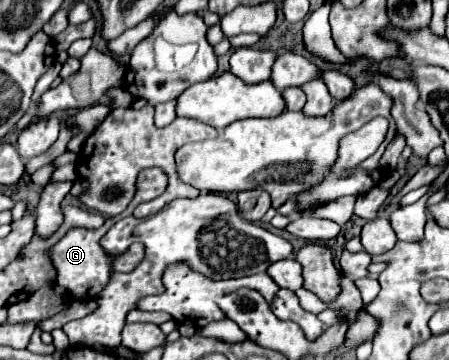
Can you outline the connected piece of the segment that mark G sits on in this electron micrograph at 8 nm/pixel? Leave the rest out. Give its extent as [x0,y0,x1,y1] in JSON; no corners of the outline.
[48,217,144,299]

